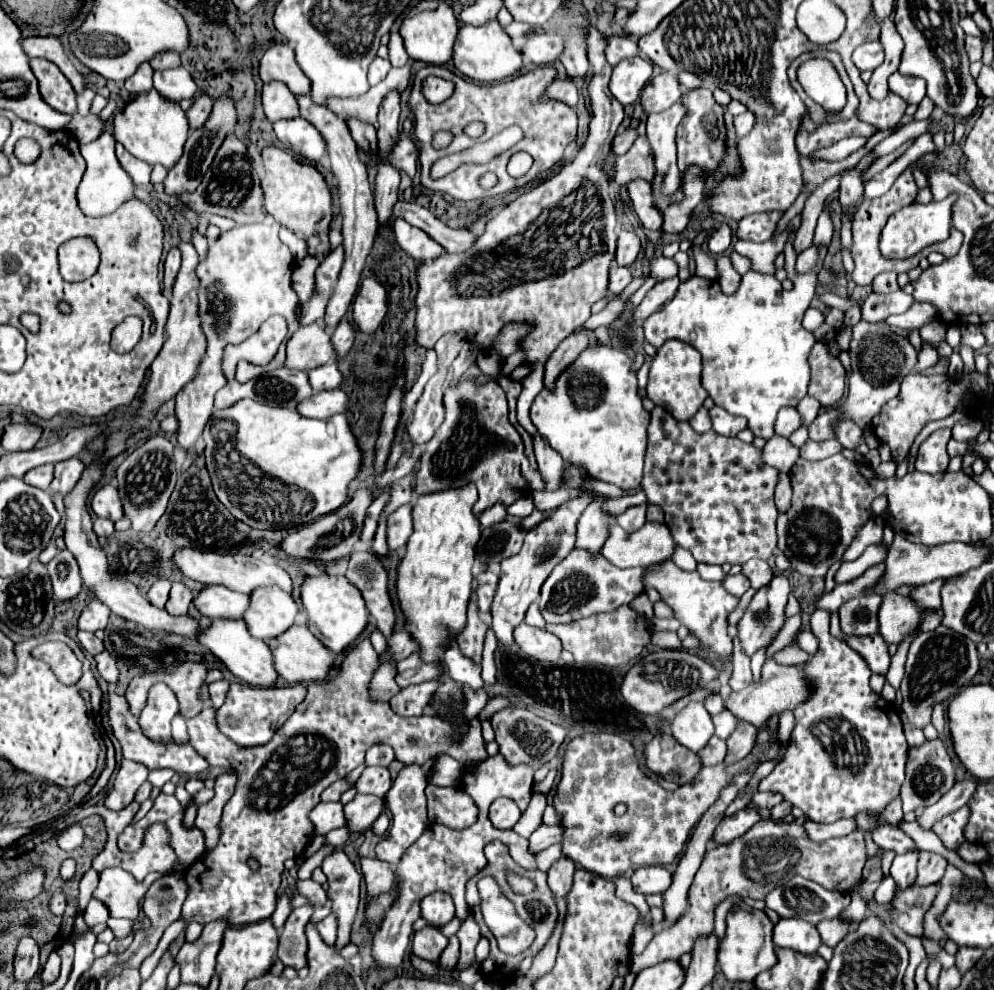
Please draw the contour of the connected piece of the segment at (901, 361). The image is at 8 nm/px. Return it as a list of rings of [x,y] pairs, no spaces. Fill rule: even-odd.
[[[859,320],[859,324],[853,326],[853,336],[851,336],[851,344],[849,344],[849,358],[851,358],[851,374],[847,378],[847,384],[849,384],[849,394],[843,402],[839,402],[837,406],[833,408],[827,408],[825,412],[821,412],[809,426],[809,438],[811,440],[831,440],[835,438],[835,424],[841,422],[841,420],[853,420],[855,424],[859,426],[869,426],[871,424],[871,418],[881,410],[881,406],[895,398],[899,394],[899,388],[901,388],[901,382],[903,378],[917,366],[917,350],[915,346],[901,334],[895,334],[889,324],[885,320],[881,322],[867,322],[867,320]]]

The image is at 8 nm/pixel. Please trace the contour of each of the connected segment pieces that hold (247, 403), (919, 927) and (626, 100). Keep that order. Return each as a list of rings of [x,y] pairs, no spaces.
[[[239,400],[237,404],[215,412],[215,418],[231,418],[237,424],[237,434],[231,442],[235,450],[239,450],[239,456],[255,462],[255,466],[259,466],[265,474],[271,474],[271,478],[279,478],[283,484],[307,490],[307,494],[315,498],[311,520],[321,518],[321,514],[329,514],[331,510],[337,510],[343,502],[347,502],[347,486],[359,472],[361,452],[349,428],[349,420],[343,414],[335,414],[327,420],[311,420],[299,416],[297,410],[271,408],[253,400]]]
[[[935,886],[907,888],[905,892],[897,892],[891,904],[879,906],[872,899],[868,902],[868,908],[883,918],[891,918],[907,934],[923,936],[923,916],[931,908],[935,894]]]
[[[641,56],[625,58],[613,68],[609,90],[623,106],[629,106],[639,98],[651,74],[653,74],[653,64],[647,58]]]

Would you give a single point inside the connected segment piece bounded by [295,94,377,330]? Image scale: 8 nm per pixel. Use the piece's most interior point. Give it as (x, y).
(359, 229)

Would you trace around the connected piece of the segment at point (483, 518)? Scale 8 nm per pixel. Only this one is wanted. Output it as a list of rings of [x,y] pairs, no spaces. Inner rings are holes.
[[[495,504],[491,508],[483,511],[479,516],[479,522],[482,529],[485,529],[497,521],[503,521],[506,519],[506,508],[502,504]]]

